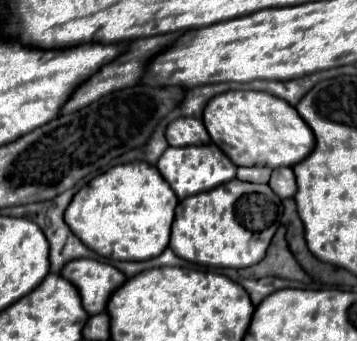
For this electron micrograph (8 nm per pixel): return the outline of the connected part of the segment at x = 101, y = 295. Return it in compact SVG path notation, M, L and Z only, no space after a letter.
M90 258L66 264L60 274L78 288L88 314L106 312L110 296L126 282L126 276L120 270Z

